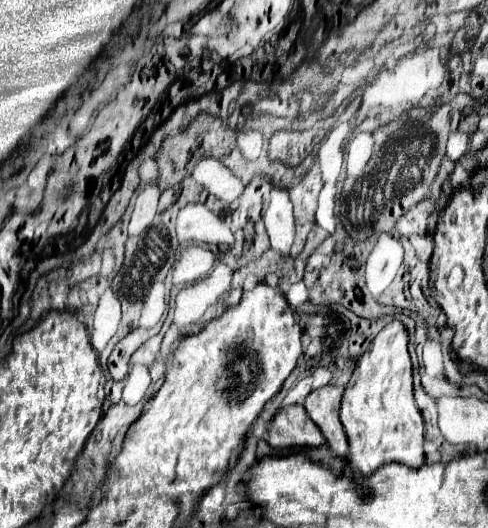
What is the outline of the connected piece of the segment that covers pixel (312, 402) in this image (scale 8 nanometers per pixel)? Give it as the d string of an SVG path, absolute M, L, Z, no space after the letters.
M326 385L326 387L312 391L304 401L304 407L306 407L310 419L318 425L318 429L326 437L328 447L338 457L344 457L348 451L346 433L344 433L344 427L338 417L343 392L344 387Z

